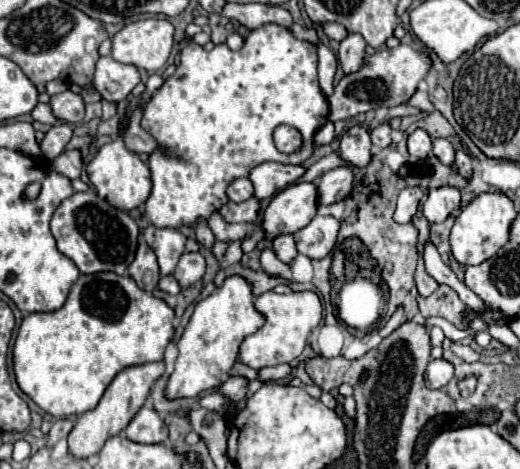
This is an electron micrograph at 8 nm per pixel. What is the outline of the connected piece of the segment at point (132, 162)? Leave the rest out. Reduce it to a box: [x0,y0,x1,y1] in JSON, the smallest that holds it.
[86,73,164,211]

